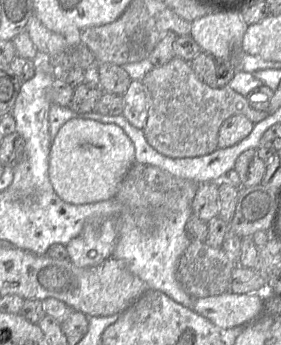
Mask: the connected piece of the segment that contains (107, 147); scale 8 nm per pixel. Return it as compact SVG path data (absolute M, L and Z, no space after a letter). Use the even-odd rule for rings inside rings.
M73 118L61 126L52 140L48 174L61 200L70 204L88 204L113 198L134 163L134 144L119 126Z

